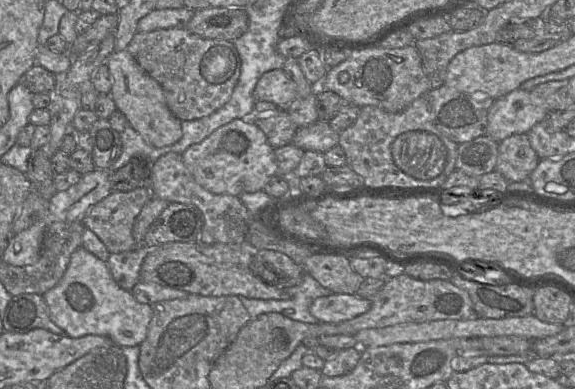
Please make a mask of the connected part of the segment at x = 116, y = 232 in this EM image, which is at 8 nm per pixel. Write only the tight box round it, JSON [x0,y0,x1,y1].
[83,187,151,254]

